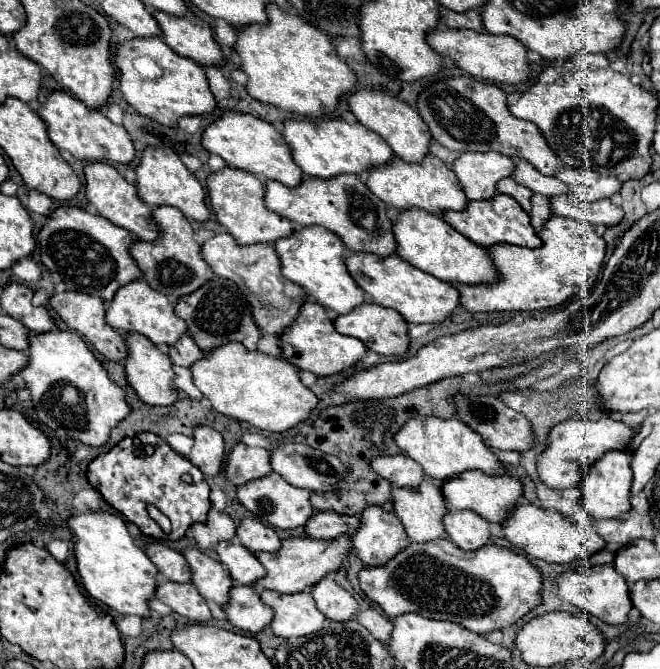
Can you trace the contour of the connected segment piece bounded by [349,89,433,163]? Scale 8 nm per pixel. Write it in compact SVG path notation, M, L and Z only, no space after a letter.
M365 89L365 91L357 91L355 95L349 97L349 107L351 107L353 115L359 119L359 123L365 125L367 129L375 131L395 151L395 155L399 159L403 159L407 163L421 163L429 155L429 147L433 143L429 127L425 127L419 113L413 107L409 107L407 103L403 103L387 93Z

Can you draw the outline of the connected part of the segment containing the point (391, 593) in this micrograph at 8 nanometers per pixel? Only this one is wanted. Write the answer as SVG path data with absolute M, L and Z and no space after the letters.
M437 539L433 543L411 543L405 551L393 557L385 567L365 567L359 573L359 585L365 595L379 603L381 609L391 617L405 613L419 613L431 619L443 619L461 623L479 635L489 635L495 629L505 629L517 623L523 615L541 603L541 573L531 561L507 547L485 545L475 551L461 551L449 539Z

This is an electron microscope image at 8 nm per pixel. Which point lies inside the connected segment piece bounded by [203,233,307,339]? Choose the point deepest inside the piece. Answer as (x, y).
(256, 268)

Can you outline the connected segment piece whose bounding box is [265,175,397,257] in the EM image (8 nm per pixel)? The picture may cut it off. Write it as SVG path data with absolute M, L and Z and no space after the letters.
M339 175L337 179L303 179L299 187L289 189L283 183L265 183L265 205L277 215L293 221L297 227L321 225L335 233L351 251L391 257L397 251L393 221L387 217L387 205L375 197L359 175Z

